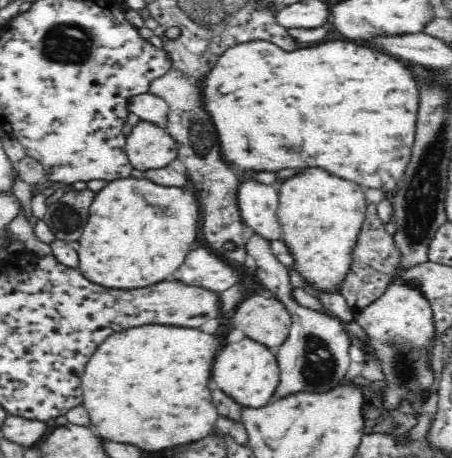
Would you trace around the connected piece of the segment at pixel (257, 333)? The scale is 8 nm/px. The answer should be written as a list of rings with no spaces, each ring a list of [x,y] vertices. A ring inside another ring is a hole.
[[[258,291],[256,295],[242,299],[235,310],[234,326],[244,330],[246,337],[270,348],[284,344],[291,316],[282,302],[265,298]]]

